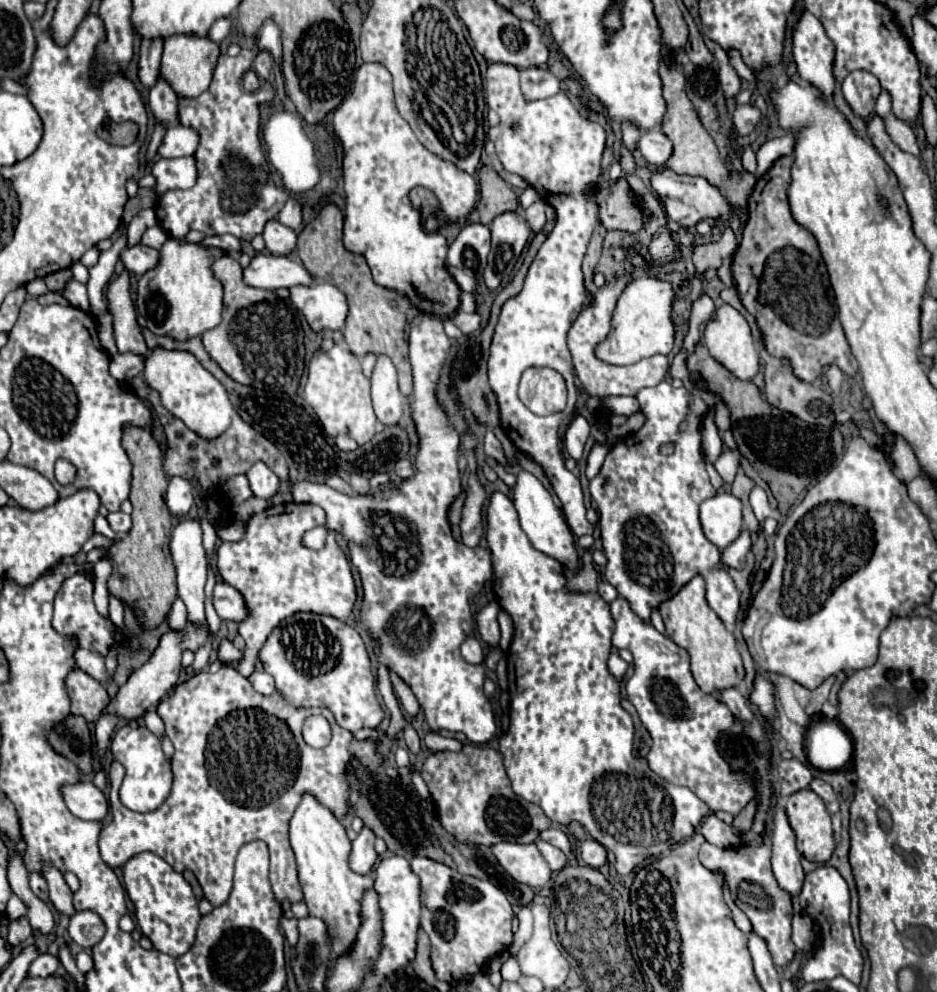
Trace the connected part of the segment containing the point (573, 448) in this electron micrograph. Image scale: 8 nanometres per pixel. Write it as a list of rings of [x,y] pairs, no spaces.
[[[576,415],[576,419],[570,423],[570,427],[564,435],[564,445],[572,459],[578,461],[582,457],[582,449],[584,449],[586,439],[590,437],[590,429],[592,429],[592,425],[582,415]]]

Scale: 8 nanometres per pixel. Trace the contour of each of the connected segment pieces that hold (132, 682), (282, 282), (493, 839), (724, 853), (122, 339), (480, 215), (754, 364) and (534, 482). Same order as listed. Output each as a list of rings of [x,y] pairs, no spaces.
[[[188,623],[188,627],[186,627],[186,633],[184,633],[184,635],[180,635],[180,633],[176,633],[176,631],[168,631],[168,633],[160,639],[160,645],[158,645],[158,649],[154,651],[154,655],[150,657],[150,661],[130,675],[130,679],[128,679],[128,681],[118,689],[118,693],[110,699],[110,703],[106,705],[106,709],[102,711],[102,715],[112,713],[112,715],[116,715],[118,719],[132,721],[132,719],[138,719],[140,715],[144,715],[150,707],[156,707],[156,705],[160,703],[160,699],[176,685],[176,681],[178,681],[178,677],[180,677],[180,671],[182,671],[182,665],[180,665],[182,651],[184,651],[184,649],[196,651],[196,649],[206,641],[206,635],[208,635],[208,627],[198,629],[198,627],[190,625],[190,623]]]
[[[254,255],[250,265],[244,269],[244,281],[250,287],[280,289],[294,285],[310,285],[312,275],[302,263],[296,263],[282,255]]]
[[[468,743],[458,753],[434,753],[424,761],[422,779],[436,803],[442,827],[458,841],[488,847],[500,841],[532,843],[540,831],[552,825],[540,807],[514,795],[502,757],[496,749]]]
[[[702,843],[702,861],[708,869],[724,869],[726,883],[736,897],[736,905],[748,915],[756,935],[768,943],[768,951],[776,965],[786,967],[794,957],[794,943],[790,939],[790,921],[792,921],[792,899],[782,891],[770,869],[770,845],[760,847],[738,847],[738,849],[720,849],[710,843]]]
[[[122,271],[106,291],[108,309],[114,317],[114,337],[116,347],[120,353],[134,353],[134,355],[148,355],[148,347],[144,343],[144,337],[140,333],[140,327],[136,323],[136,311],[134,303],[130,299],[130,283],[128,283],[128,271]]]
[[[488,165],[480,167],[478,171],[480,179],[480,201],[470,213],[470,221],[480,221],[488,225],[494,217],[506,213],[506,211],[516,211],[518,207],[518,197],[514,189]]]
[[[722,305],[720,309],[716,309],[716,317],[712,321],[706,323],[704,329],[704,343],[710,351],[710,355],[714,359],[720,359],[722,365],[730,365],[730,367],[752,367],[752,375],[758,373],[758,353],[754,349],[754,341],[750,335],[750,327],[746,323],[746,319],[730,305]]]
[[[522,469],[516,475],[516,485],[512,487],[512,499],[514,499],[514,507],[518,511],[518,517],[520,517],[520,525],[522,525],[524,533],[528,535],[528,539],[532,541],[532,545],[538,551],[558,559],[562,565],[574,569],[578,565],[578,553],[576,553],[572,531],[570,531],[568,523],[564,521],[560,509],[552,503],[552,495],[546,491],[546,487],[532,473]]]

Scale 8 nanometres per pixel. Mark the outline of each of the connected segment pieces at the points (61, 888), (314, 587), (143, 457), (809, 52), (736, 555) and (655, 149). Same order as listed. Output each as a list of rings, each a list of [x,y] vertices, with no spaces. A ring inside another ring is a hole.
[[[44,867],[42,875],[48,881],[48,889],[50,889],[50,901],[52,905],[58,909],[58,913],[72,917],[76,913],[76,909],[72,907],[72,891],[68,889],[68,885],[64,883],[64,877],[58,869],[54,867]]]
[[[282,503],[282,505],[272,505],[264,509],[262,513],[256,513],[248,519],[244,537],[236,543],[220,543],[216,555],[218,555],[218,573],[224,579],[224,583],[232,585],[234,589],[240,591],[244,597],[248,617],[238,623],[238,633],[246,639],[246,649],[244,649],[244,661],[240,661],[238,671],[248,677],[254,671],[254,665],[258,661],[258,651],[264,645],[264,639],[280,625],[280,621],[292,617],[294,613],[308,611],[308,613],[318,613],[318,615],[330,615],[340,621],[344,621],[356,603],[356,585],[354,577],[350,571],[350,563],[344,555],[344,551],[336,543],[336,533],[328,531],[326,547],[322,551],[312,551],[302,547],[300,539],[304,531],[326,525],[326,513],[322,507],[314,503]]]
[[[128,425],[124,427],[124,435],[122,435],[122,447],[130,457],[132,463],[132,491],[130,491],[130,501],[134,505],[132,511],[132,529],[130,533],[126,533],[122,539],[114,541],[106,551],[108,551],[108,559],[114,563],[114,571],[108,579],[108,589],[110,593],[114,593],[120,601],[132,605],[138,609],[138,613],[142,615],[142,621],[146,627],[156,627],[170,611],[174,599],[176,599],[176,567],[172,563],[172,555],[168,551],[168,543],[170,537],[166,535],[166,527],[168,527],[168,509],[164,505],[164,493],[166,493],[166,485],[168,479],[162,471],[162,451],[158,441],[152,437],[152,433],[144,427],[136,427],[136,425]]]
[[[806,9],[794,23],[792,55],[798,65],[800,79],[818,87],[824,93],[824,97],[830,99],[834,89],[834,75],[832,75],[834,45],[826,37],[822,23]]]
[[[742,529],[740,537],[722,551],[722,563],[726,567],[742,569],[744,563],[746,563],[746,553],[748,551],[750,551],[750,531],[748,529]]]
[[[648,129],[648,131],[642,131],[640,141],[638,141],[638,149],[650,165],[664,167],[666,159],[672,153],[672,143],[660,129]]]

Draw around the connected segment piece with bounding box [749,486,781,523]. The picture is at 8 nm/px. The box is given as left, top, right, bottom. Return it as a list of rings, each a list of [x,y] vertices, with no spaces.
[[[755,486],[750,495],[749,501],[755,513],[756,518],[760,523],[763,523],[767,518],[774,518],[779,521],[781,515],[778,510],[771,510],[766,492],[758,486]]]

